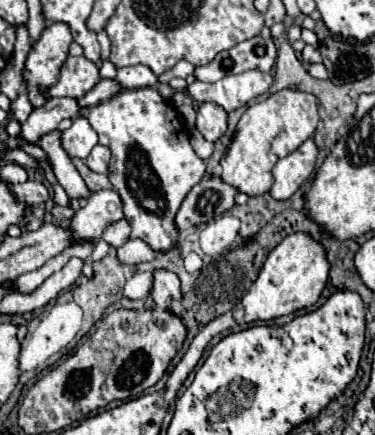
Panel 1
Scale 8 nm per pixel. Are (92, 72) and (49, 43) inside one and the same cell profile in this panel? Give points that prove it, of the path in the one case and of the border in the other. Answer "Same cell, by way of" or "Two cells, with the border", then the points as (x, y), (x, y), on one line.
Two cells, with the border (48, 99), (45, 98), (45, 90), (48, 90), (53, 84), (57, 83), (61, 66), (64, 66), (65, 60), (69, 55)

